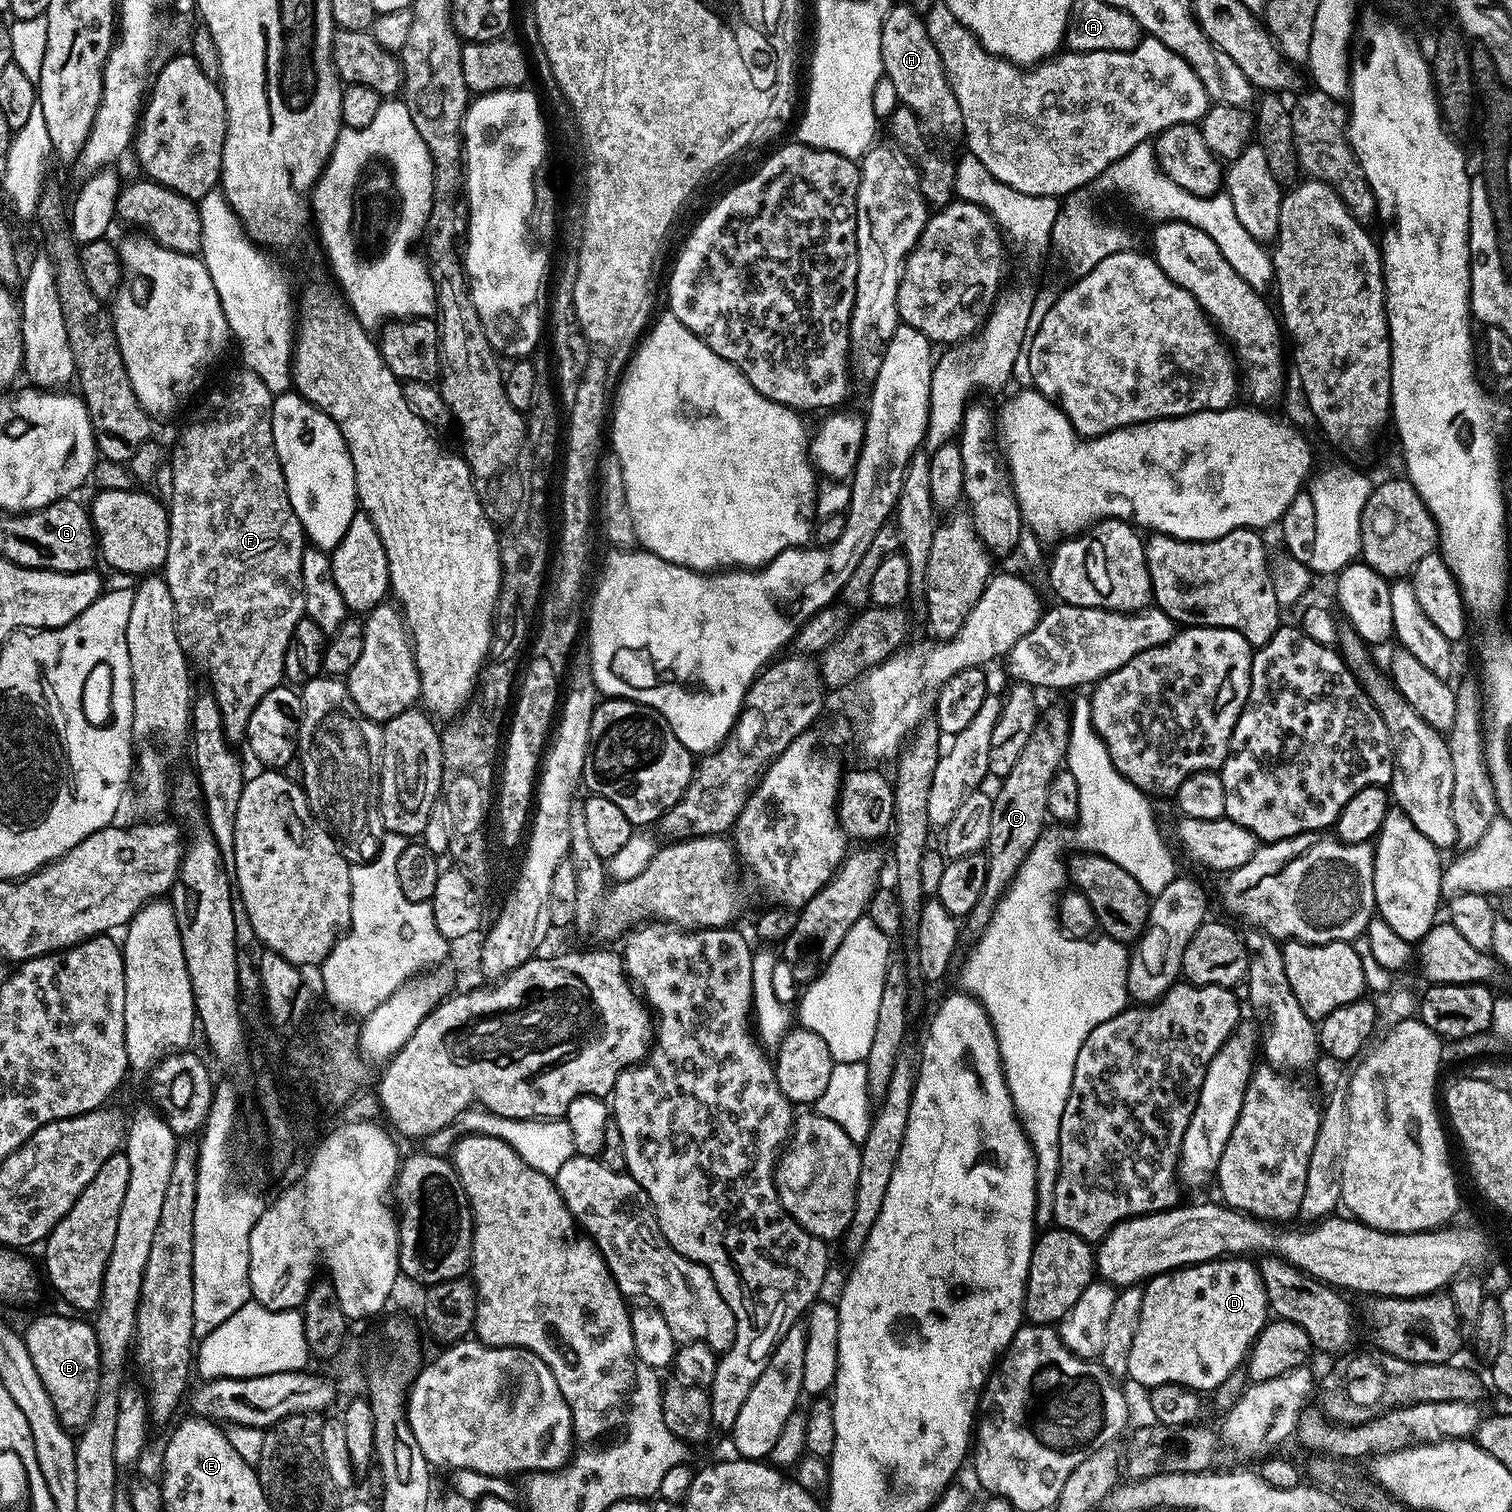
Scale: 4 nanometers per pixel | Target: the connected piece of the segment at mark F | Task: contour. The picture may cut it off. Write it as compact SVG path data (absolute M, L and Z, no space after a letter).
M239 370L221 388L216 388L204 400L200 408L200 417L176 440L176 449L170 452L170 463L173 468L174 496L166 504L168 510L168 549L162 575L170 590L170 598L174 598L174 614L176 615L176 633L184 655L193 665L204 671L208 679L207 687L212 697L218 702L218 710L222 710L222 726L226 738L233 742L243 741L248 734L250 714L254 714L254 706L262 702L270 690L281 687L284 680L284 655L290 646L290 638L294 634L294 626L305 619L304 583L302 582L302 554L306 547L304 527L298 522L298 514L294 514L294 506L290 506L290 498L286 490L286 478L280 465L280 459L274 446L272 433L272 402L274 393L268 389L266 382L247 370Z

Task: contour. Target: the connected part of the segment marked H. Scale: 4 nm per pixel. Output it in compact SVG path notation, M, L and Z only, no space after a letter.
M902 2L893 6L882 23L881 52L883 75L894 82L899 103L914 110L921 125L929 133L932 131L936 136L963 137L962 110L958 106L958 98L954 98L954 90L950 90L942 58L938 58L938 50L934 50L934 42L930 42L924 16L907 8Z

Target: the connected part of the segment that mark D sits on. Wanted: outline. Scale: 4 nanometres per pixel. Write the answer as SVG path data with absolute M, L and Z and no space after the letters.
M1225 1258L1222 1260L1211 1260L1205 1264L1190 1264L1187 1268L1176 1268L1172 1272L1163 1272L1160 1276L1154 1276L1143 1285L1144 1297L1142 1298L1141 1314L1138 1318L1138 1328L1134 1334L1134 1342L1130 1346L1130 1366L1128 1367L1127 1379L1141 1384L1144 1390L1151 1390L1162 1386L1163 1383L1180 1383L1184 1387L1192 1388L1199 1394L1215 1393L1217 1388L1230 1378L1233 1372L1241 1367L1242 1361L1247 1357L1252 1344L1256 1341L1256 1335L1269 1323L1270 1309L1266 1290L1262 1286L1259 1267L1251 1264L1248 1258Z

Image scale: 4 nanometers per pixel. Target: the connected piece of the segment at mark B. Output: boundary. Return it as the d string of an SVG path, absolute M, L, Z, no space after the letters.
M72 1316L38 1317L23 1330L22 1342L33 1358L61 1425L67 1430L79 1430L90 1422L94 1402L100 1393L100 1351L95 1327L84 1321L87 1319Z

